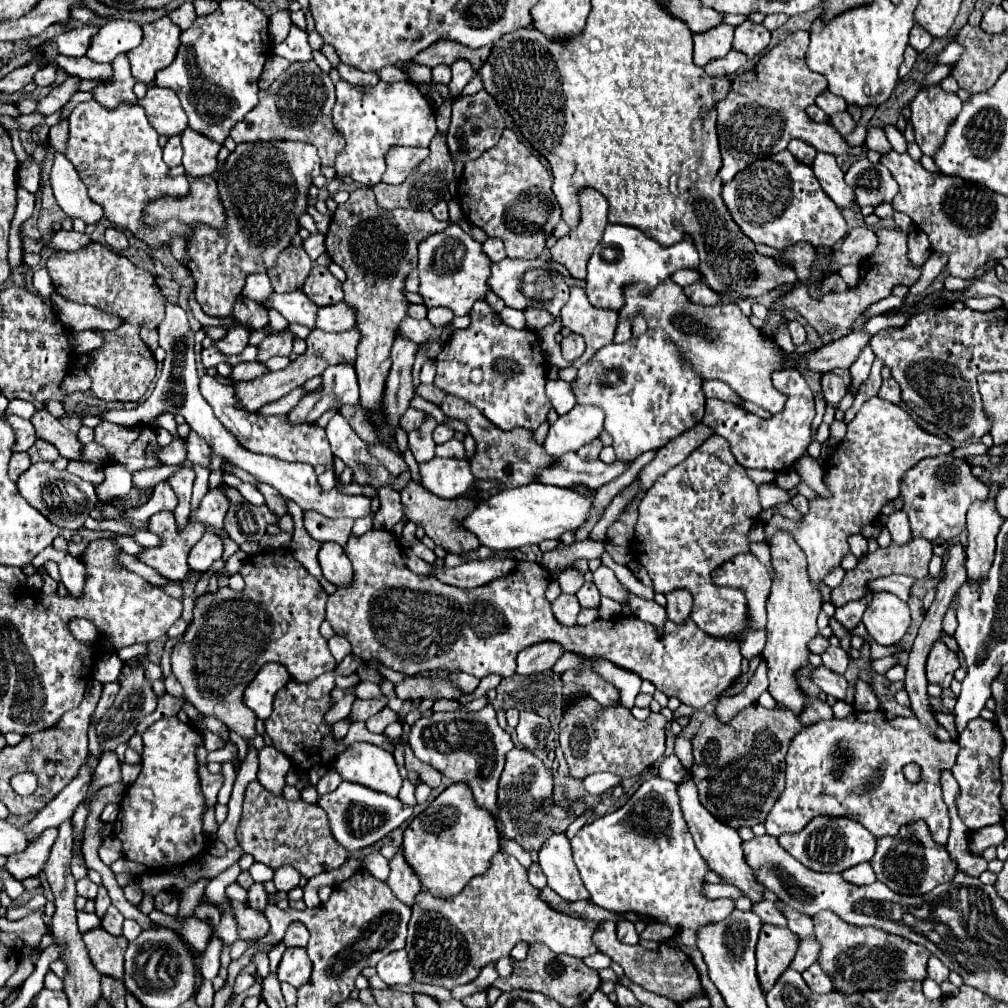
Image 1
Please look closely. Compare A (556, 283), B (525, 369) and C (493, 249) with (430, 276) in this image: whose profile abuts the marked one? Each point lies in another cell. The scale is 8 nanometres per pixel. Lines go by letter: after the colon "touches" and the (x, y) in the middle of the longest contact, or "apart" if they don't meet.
A: touches (488, 277)
B: touches (474, 303)
C: touches (485, 254)

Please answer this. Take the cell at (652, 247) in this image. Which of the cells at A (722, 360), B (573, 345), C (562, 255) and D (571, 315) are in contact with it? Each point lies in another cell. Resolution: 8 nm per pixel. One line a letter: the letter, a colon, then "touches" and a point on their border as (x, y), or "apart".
A: touches (639, 282)
B: apart
C: touches (593, 250)
D: touches (596, 307)

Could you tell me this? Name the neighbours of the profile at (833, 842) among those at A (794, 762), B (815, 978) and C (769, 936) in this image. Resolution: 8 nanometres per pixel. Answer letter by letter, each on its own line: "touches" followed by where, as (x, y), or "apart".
A: touches (832, 816)
B: apart
C: apart

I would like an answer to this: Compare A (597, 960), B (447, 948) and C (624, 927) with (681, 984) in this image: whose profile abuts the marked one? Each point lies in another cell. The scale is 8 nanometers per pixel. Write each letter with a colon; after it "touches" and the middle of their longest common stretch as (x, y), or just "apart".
A: touches (605, 954)
B: touches (593, 940)
C: touches (622, 941)

